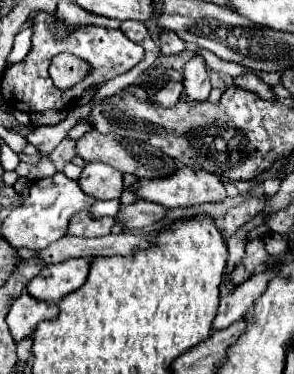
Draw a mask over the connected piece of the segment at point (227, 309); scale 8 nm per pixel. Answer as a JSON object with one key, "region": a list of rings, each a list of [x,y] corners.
{"region":[[[262,271],[254,277],[250,277],[246,283],[234,287],[228,295],[224,295],[220,299],[218,313],[212,321],[212,329],[220,331],[220,329],[226,329],[232,323],[240,321],[242,315],[246,315],[246,311],[250,311],[250,303],[254,303],[254,299],[258,299],[258,295],[262,295],[268,279],[270,279],[270,271]]]}

